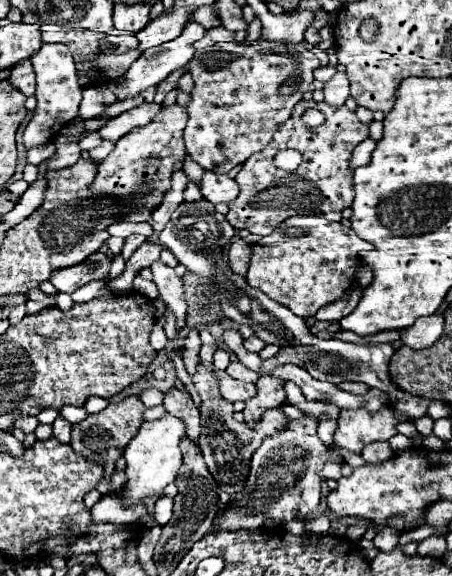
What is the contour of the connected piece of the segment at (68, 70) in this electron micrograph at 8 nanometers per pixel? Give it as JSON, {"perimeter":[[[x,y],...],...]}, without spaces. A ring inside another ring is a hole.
{"perimeter":[[[42,44],[42,48],[32,54],[32,64],[36,72],[36,100],[38,106],[32,114],[24,130],[24,146],[26,150],[34,146],[44,146],[56,138],[56,134],[78,114],[78,106],[82,100],[82,88],[76,82],[76,64],[66,46],[60,44]]]}

